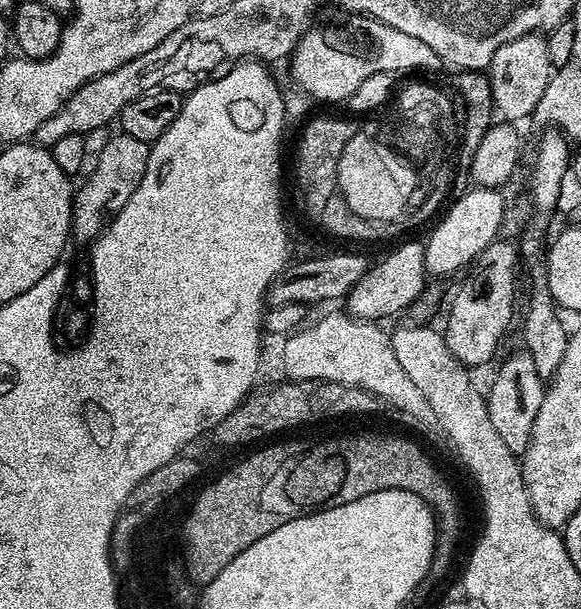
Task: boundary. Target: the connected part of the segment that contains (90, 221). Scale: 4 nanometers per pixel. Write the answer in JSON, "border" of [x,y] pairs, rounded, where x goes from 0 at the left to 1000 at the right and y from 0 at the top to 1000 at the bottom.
{"border":[[[208,218],[191,220],[186,238],[179,238],[179,251],[158,269],[155,289],[148,302],[133,309],[127,322],[126,371],[169,373],[176,376],[201,353],[213,337],[220,337],[220,323],[234,317],[241,297],[251,282],[251,266],[258,256],[260,236],[234,232],[234,225],[220,225]]]}

